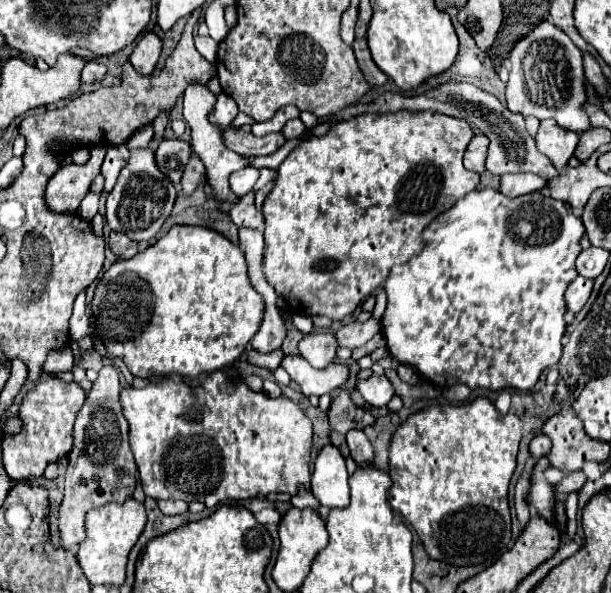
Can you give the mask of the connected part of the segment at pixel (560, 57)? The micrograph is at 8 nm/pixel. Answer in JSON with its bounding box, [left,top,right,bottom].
[505,19,589,133]

